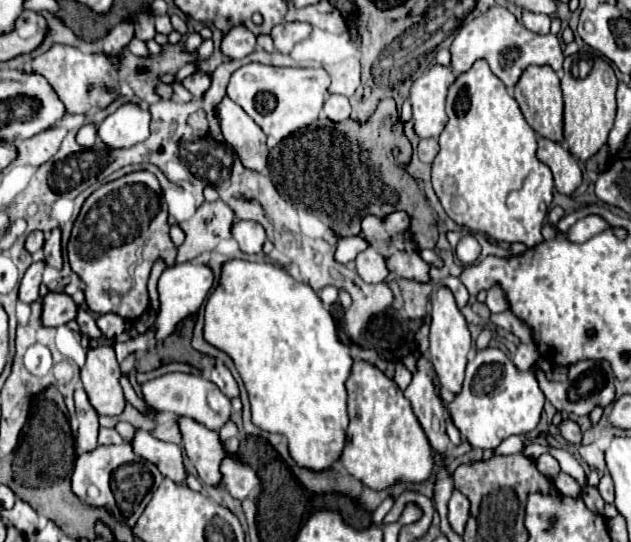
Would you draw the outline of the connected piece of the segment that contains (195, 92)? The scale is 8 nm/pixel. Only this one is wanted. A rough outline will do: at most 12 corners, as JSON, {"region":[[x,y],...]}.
{"region":[[201,71],[185,77],[183,87],[201,99],[211,77]]}

